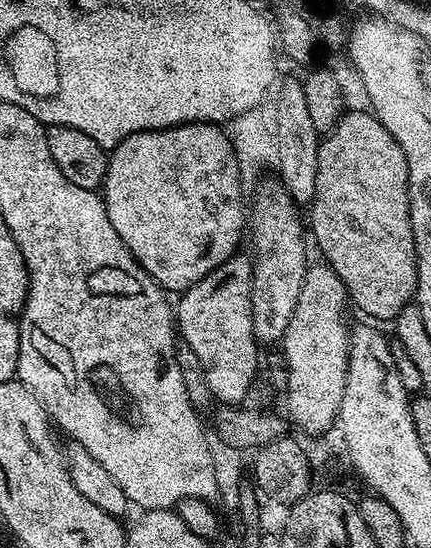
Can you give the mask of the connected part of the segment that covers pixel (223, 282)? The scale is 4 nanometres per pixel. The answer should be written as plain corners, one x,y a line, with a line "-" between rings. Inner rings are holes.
234,255
215,271
211,271
199,283
195,283
192,289
184,290
181,302
175,305
175,329
183,336
183,344
195,351
196,358
202,361
203,373
210,391
216,400
221,403
241,403
249,393
249,377
257,373
259,357
257,361
257,349
259,342
255,331
251,328
249,319
249,287
251,284
251,261
248,256

